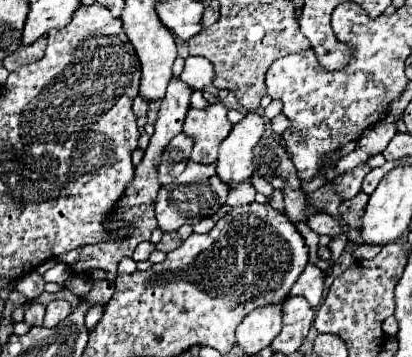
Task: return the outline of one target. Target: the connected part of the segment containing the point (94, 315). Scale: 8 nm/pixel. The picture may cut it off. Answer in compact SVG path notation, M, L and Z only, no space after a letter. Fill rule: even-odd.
M95 304L95 306L89 308L89 312L87 312L87 316L85 316L85 322L87 322L89 330L93 330L93 326L101 320L103 312L105 312L105 304Z

